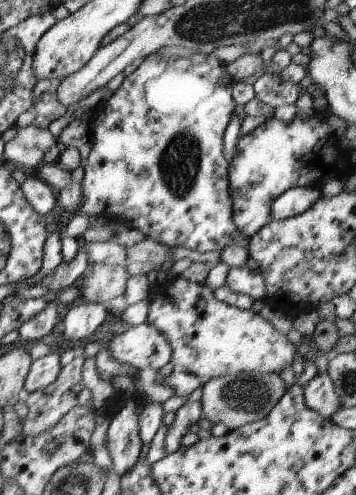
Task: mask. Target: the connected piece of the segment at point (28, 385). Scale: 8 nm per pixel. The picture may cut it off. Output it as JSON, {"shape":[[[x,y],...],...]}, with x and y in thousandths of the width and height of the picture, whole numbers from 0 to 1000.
{"shape":[[[160,713],[126,717],[98,725],[73,756],[65,796],[87,796],[93,790],[135,782],[163,762],[169,749],[169,719]]]}

